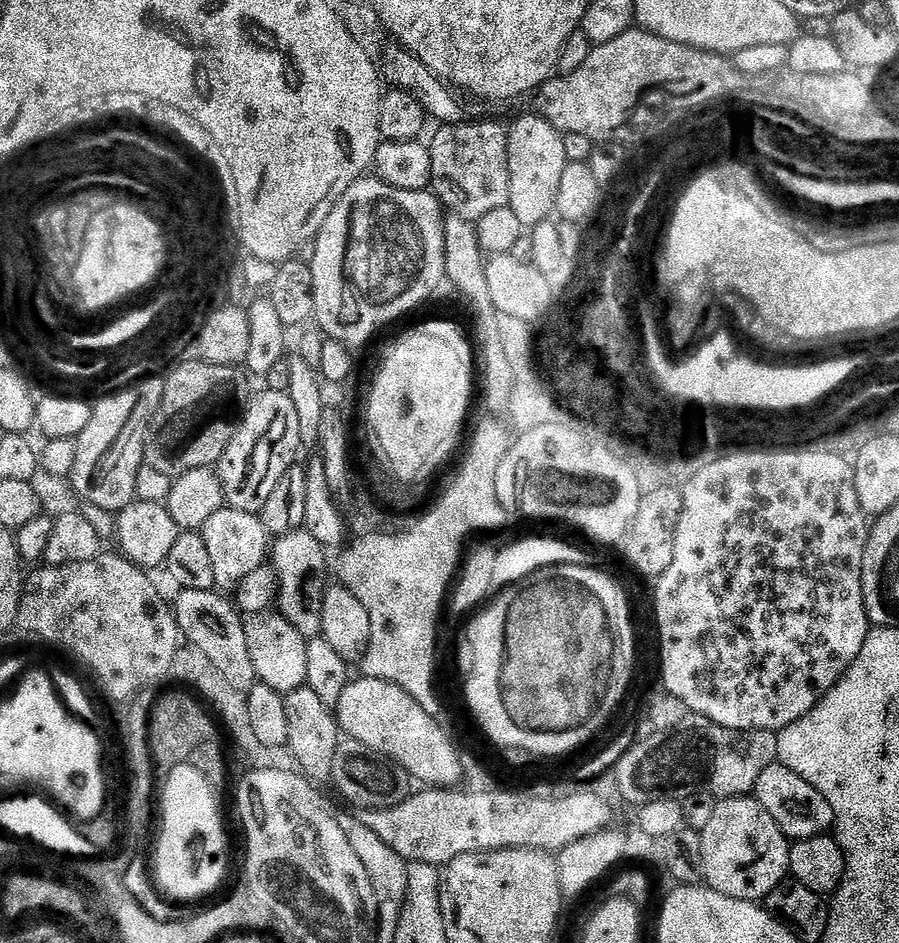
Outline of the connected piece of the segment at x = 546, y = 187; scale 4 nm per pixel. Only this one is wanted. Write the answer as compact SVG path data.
M537 114L524 116L508 128L510 154L510 206L518 214L522 226L535 226L553 215L558 202L558 186L562 186L562 170L569 164L563 135L550 122Z

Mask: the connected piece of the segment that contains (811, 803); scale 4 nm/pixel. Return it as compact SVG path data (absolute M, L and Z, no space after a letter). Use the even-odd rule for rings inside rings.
M779 762L762 770L762 778L758 778L756 783L754 799L764 807L766 814L770 814L770 818L774 818L774 822L778 822L792 842L829 835L837 821L834 810L830 810L830 802L826 802L826 798L822 798L822 794L818 794L818 790L814 790L806 778L798 778L794 770Z

